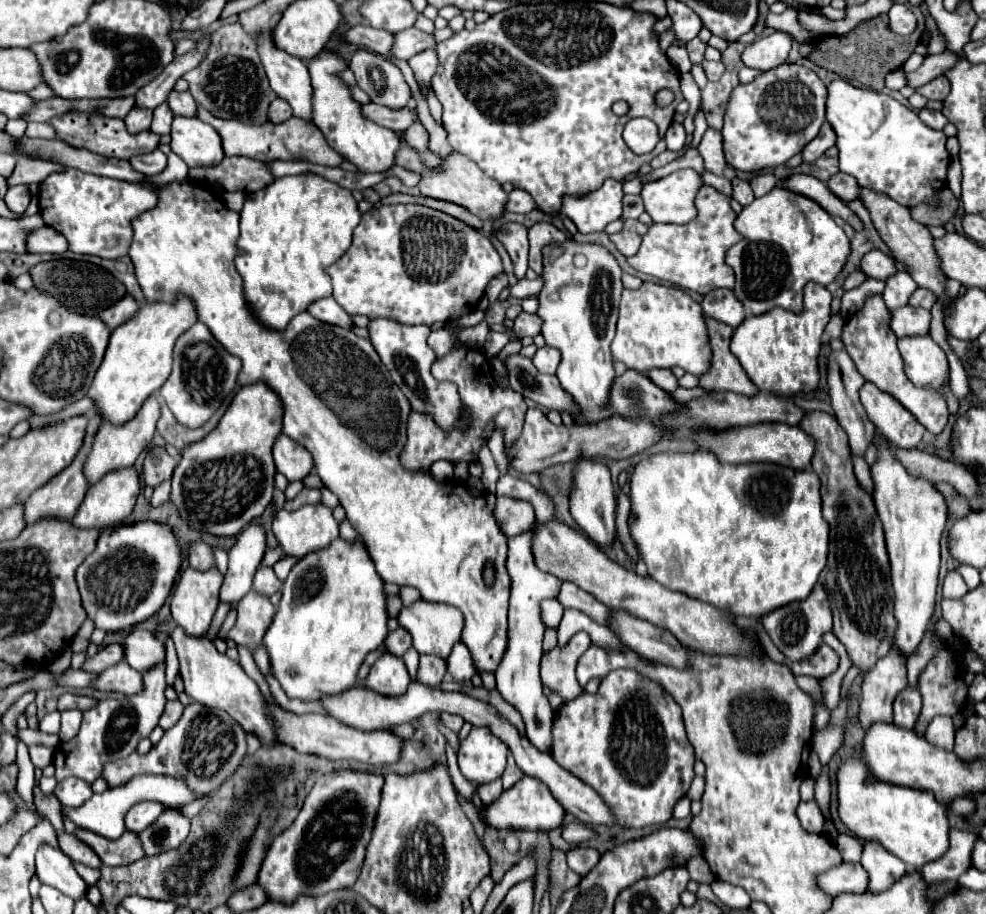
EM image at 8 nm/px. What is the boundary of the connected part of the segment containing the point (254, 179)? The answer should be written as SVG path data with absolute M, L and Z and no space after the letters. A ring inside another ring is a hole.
M225 156L225 160L217 166L189 170L189 176L205 184L219 184L227 192L245 194L261 190L265 184L275 180L263 162L243 156Z

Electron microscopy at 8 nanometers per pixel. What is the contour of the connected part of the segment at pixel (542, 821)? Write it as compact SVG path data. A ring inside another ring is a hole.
M523 776L515 786L505 790L493 804L483 806L479 810L481 822L495 830L551 830L561 826L563 816L565 810L553 798L549 788L545 788L545 784L531 776Z

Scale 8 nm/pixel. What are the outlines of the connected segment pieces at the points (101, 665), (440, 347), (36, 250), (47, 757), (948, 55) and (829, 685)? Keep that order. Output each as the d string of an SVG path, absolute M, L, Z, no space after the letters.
M109 644L107 648L101 648L93 658L89 658L83 664L83 670L87 672L103 672L109 666L119 664L125 658L125 648L121 644Z
M443 328L441 330L435 330L429 334L429 340L427 344L431 346L431 350L437 354L437 358L445 356L445 352L449 350L449 332L445 332Z
M51 226L39 228L37 232L33 232L33 236L29 236L29 252L33 252L33 254L45 254L45 252L61 254L61 252L69 250L67 246L69 244L67 244L65 236L61 236L61 232L57 232Z
M31 746L31 748L29 748L29 754L31 754L31 762L33 762L37 768L45 768L45 766L49 766L51 760L53 760L53 750L43 748L43 746Z
M945 50L945 52L941 52L941 54L927 56L925 62L919 66L919 70L907 74L909 86L911 86L911 88L919 88L921 84L927 84L927 82L931 82L933 78L943 76L945 72L949 72L957 62L959 62L959 58L957 58L957 54L951 52L951 50Z
M827 632L825 638L827 638L827 640L835 640L835 646L837 646L835 650L837 650L837 654L841 656L841 664L839 664L837 672L833 672L833 674L829 674L829 676L825 676L825 678L819 680L821 694L823 694L821 700L823 700L825 708L837 708L837 704L839 704L839 688L841 688L841 680L843 680L845 672L849 670L851 660L849 660L849 656L847 656L847 650L845 650L843 642L841 642L833 632Z

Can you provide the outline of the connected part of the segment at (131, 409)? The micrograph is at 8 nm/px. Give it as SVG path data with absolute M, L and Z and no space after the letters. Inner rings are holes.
M177 300L177 304L145 304L145 308L135 312L129 324L121 324L121 328L113 330L101 368L97 370L87 392L105 422L115 426L129 422L141 404L157 388L161 388L161 384L165 384L171 372L173 344L185 328L193 326L195 320L197 316L193 312L193 304L187 300Z

